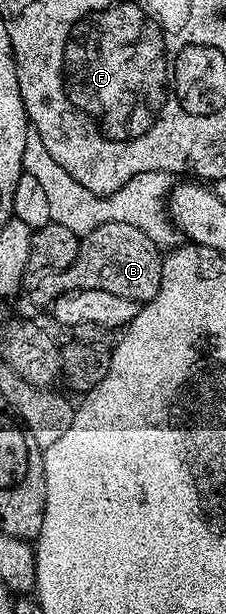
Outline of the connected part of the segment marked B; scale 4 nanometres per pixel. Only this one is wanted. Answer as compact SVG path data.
M107 222L81 238L74 265L62 272L41 276L30 297L36 305L49 306L66 290L102 288L108 293L145 303L152 300L161 287L162 263L163 254L159 244L150 240L142 229L128 222Z

